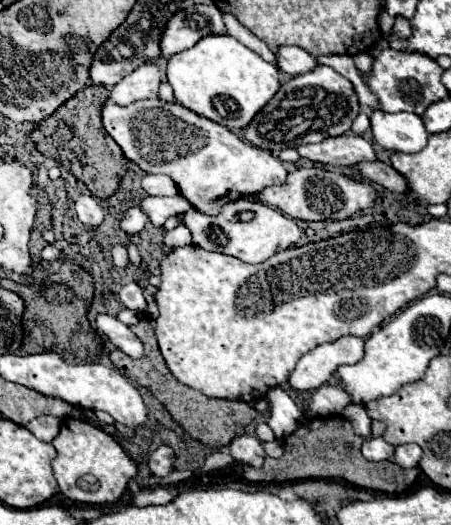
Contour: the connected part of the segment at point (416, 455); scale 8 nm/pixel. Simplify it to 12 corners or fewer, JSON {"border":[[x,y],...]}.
{"border":[[398,445],[394,461],[404,469],[418,467],[422,449]]}

